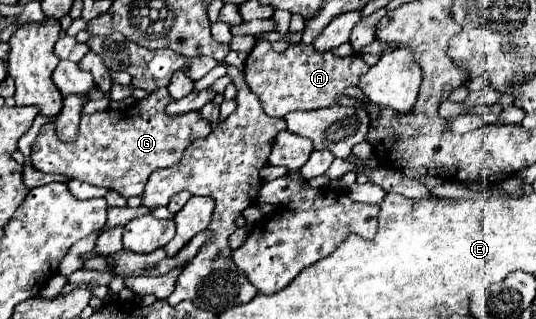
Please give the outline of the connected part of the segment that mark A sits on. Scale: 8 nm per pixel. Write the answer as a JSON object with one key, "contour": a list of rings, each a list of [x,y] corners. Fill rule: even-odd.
{"contour":[[[256,40],[255,48],[249,52],[245,62],[245,80],[257,94],[261,108],[269,116],[285,118],[295,110],[317,110],[337,106],[339,98],[345,96],[349,86],[359,86],[361,74],[369,66],[359,54],[339,58],[335,54],[317,54],[313,46],[293,44],[285,52],[275,52],[267,40]]]}

